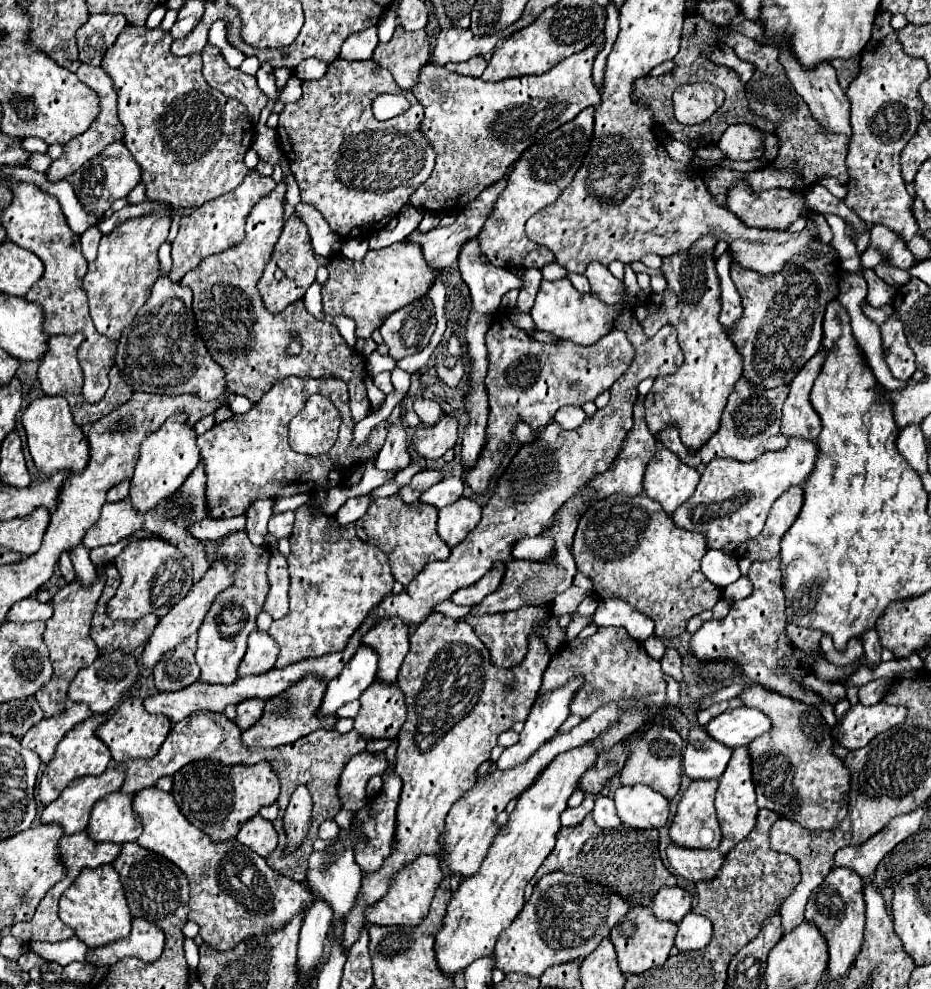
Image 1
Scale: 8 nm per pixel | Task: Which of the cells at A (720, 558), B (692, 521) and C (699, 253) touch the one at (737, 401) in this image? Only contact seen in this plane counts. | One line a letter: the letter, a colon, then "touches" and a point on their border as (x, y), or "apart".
A: apart
B: touches (749, 460)
C: touches (712, 435)

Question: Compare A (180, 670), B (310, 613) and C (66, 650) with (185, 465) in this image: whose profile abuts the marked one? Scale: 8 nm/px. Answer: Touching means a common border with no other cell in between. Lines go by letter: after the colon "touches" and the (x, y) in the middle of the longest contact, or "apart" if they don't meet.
A: apart
B: apart
C: apart

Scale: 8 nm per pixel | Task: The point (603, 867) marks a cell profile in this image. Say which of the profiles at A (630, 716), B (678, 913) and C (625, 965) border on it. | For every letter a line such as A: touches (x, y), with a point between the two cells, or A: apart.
A: touches (548, 854)
B: touches (660, 888)
C: touches (641, 905)

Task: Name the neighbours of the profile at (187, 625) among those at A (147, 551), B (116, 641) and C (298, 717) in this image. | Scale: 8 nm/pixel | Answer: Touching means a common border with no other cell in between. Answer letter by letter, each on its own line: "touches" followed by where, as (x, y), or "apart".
A: touches (178, 601)
B: touches (152, 633)
C: apart

